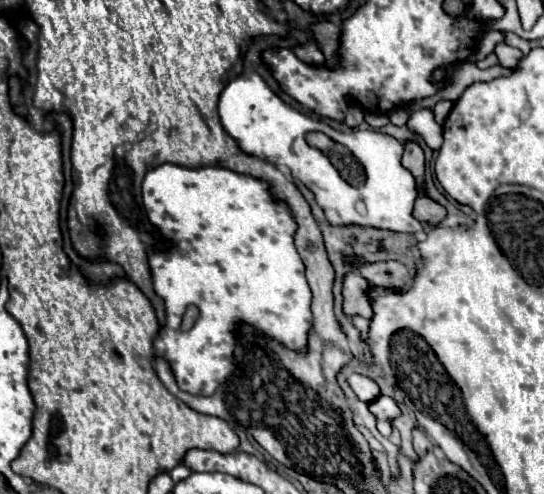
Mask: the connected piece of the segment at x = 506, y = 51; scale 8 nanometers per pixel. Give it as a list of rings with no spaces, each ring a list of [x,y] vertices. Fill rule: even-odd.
[[[496,44],[494,46],[494,54],[498,56],[498,62],[504,66],[504,68],[516,68],[518,66],[518,60],[522,58],[522,52],[518,48],[512,48],[508,44]]]

